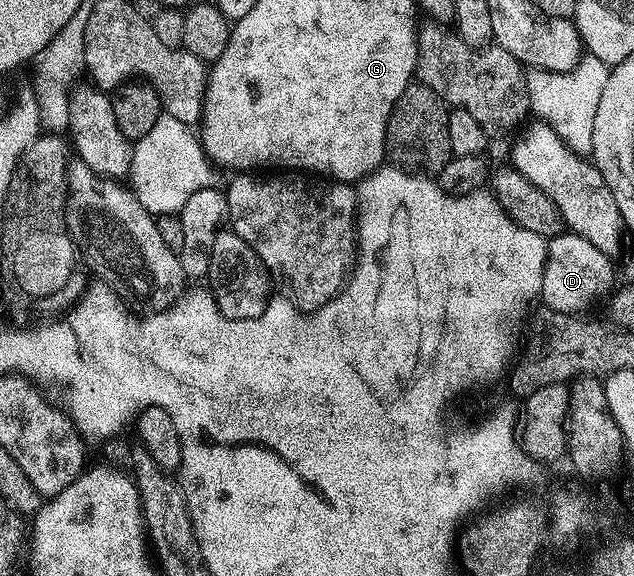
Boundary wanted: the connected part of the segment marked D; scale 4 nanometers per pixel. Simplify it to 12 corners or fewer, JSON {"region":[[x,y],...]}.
{"region":[[570,231],[546,244],[540,300],[578,314],[611,287],[612,258]]}

